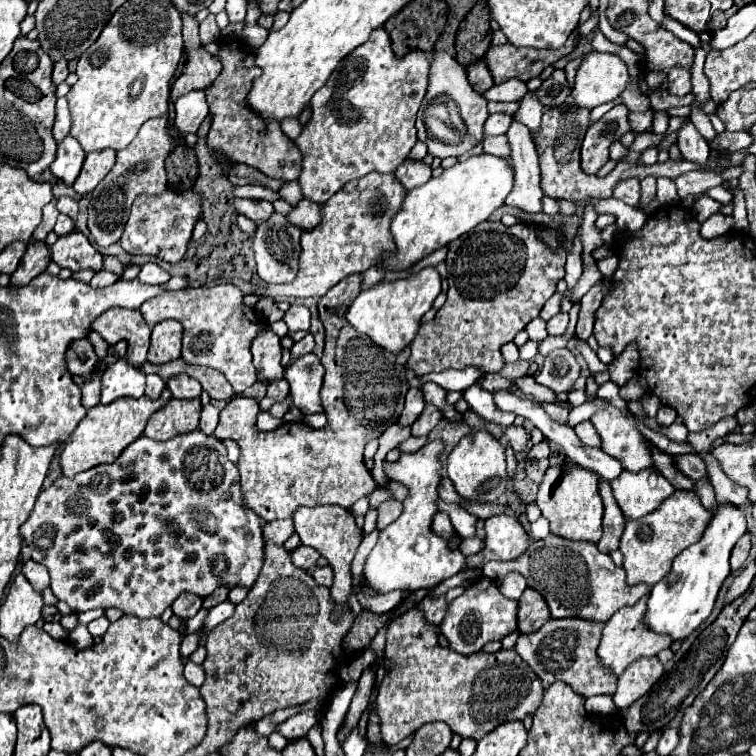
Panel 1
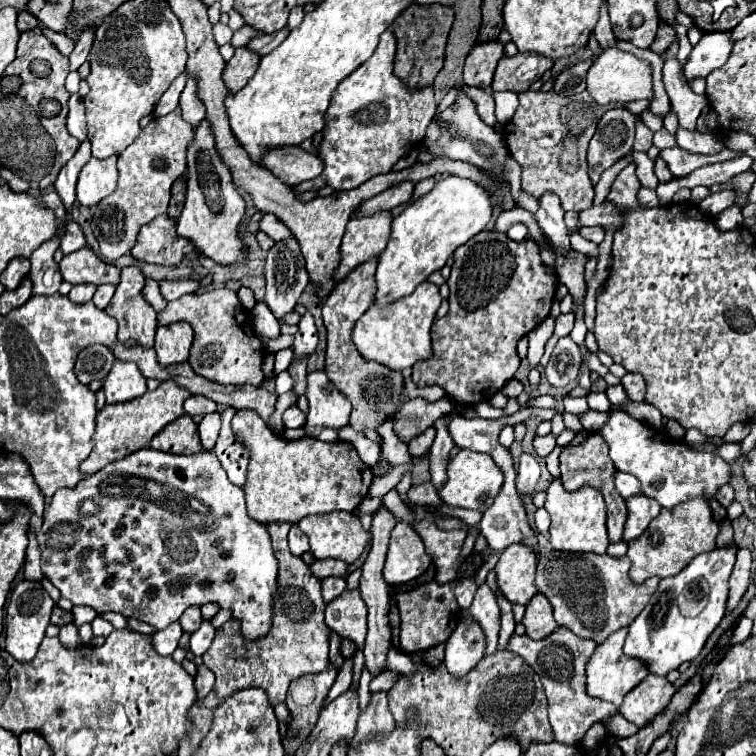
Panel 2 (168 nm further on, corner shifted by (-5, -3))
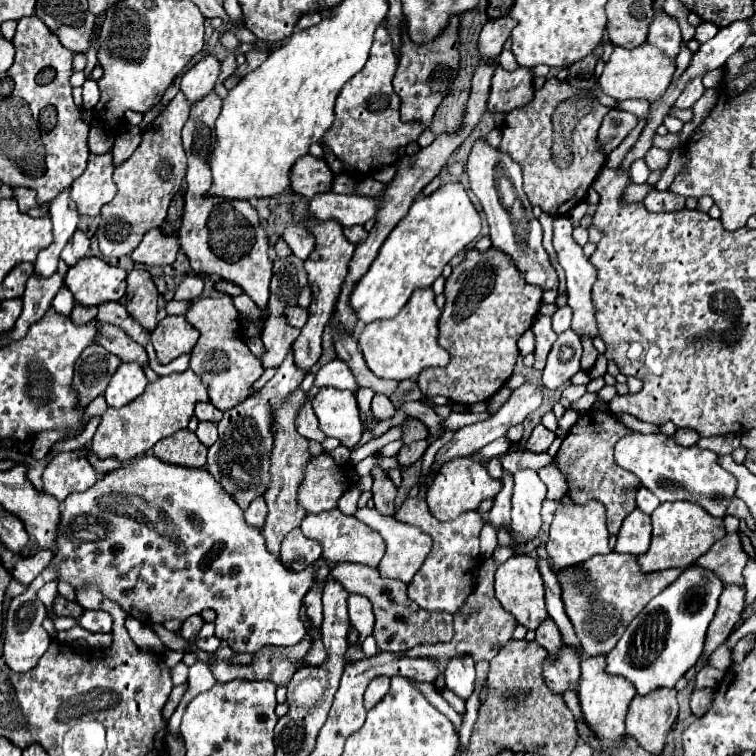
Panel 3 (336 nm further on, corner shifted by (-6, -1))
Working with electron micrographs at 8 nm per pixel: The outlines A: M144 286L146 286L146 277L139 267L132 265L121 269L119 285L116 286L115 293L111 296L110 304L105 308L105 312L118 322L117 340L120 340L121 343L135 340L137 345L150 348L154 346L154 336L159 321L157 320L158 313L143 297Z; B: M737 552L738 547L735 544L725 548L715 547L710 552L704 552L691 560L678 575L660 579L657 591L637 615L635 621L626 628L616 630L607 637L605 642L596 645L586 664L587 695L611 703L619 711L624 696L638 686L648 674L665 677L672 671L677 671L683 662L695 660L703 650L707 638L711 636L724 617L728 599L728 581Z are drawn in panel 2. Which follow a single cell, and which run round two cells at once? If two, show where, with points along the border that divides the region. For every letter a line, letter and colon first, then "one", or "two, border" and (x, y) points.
A: one
B: two, border (627, 627), (621, 650), (629, 658), (635, 658), (639, 661), (649, 673)

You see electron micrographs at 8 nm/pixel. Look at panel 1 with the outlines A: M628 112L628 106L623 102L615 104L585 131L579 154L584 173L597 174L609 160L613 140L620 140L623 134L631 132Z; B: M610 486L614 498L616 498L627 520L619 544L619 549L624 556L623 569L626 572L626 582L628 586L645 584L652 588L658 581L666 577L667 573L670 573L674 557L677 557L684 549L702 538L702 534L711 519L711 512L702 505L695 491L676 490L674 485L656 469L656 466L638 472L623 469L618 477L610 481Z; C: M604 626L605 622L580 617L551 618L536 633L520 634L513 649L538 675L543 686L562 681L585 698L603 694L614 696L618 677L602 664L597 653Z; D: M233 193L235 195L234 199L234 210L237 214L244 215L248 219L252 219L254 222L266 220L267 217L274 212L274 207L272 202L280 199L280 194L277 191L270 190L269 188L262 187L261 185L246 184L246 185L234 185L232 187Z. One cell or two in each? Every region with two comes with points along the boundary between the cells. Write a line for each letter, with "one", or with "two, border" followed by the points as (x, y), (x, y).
A: one
B: two, border (676, 491), (666, 497), (648, 514), (627, 520)
C: one
D: two, border (236, 198), (267, 199), (271, 203)

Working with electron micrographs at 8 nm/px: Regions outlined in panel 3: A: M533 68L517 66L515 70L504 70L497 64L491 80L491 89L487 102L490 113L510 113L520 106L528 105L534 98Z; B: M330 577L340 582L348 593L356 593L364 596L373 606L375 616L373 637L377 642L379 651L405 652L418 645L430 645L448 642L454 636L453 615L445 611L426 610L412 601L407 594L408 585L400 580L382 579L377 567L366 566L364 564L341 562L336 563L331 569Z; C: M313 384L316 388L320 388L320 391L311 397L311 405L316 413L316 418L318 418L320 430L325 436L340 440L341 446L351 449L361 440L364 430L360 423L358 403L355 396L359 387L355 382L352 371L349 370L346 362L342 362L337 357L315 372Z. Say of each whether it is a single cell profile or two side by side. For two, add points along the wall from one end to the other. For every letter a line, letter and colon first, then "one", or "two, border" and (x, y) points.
A: one
B: one
C: two, border (319, 387), (332, 385), (339, 388), (347, 388), (354, 393)

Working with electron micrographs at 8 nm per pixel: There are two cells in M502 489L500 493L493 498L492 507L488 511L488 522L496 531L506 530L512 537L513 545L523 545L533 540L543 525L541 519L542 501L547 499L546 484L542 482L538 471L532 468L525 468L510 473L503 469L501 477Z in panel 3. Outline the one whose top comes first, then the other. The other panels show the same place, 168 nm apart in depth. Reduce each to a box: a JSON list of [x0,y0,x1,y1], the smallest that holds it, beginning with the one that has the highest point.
[[511,468,547,545],[488,469,514,538]]

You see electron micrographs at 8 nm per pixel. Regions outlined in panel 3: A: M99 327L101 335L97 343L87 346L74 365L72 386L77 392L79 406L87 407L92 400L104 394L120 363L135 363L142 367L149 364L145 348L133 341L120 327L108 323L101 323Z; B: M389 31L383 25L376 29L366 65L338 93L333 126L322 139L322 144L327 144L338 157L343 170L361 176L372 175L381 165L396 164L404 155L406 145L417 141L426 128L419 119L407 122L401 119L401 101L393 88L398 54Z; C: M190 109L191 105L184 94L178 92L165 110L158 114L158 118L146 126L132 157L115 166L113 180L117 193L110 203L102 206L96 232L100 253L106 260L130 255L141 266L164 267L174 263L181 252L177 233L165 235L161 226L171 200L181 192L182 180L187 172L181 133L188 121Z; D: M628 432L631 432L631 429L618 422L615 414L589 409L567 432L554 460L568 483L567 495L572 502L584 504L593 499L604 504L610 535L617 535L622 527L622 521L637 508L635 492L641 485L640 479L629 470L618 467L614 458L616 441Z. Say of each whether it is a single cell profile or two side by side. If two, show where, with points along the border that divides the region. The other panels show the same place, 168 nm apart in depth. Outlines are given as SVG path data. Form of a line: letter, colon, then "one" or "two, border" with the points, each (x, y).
A: two, border (97, 343), (111, 353), (114, 353), (121, 362)
B: one
C: two, border (160, 227), (151, 228), (142, 237), (138, 245), (128, 254)
D: one

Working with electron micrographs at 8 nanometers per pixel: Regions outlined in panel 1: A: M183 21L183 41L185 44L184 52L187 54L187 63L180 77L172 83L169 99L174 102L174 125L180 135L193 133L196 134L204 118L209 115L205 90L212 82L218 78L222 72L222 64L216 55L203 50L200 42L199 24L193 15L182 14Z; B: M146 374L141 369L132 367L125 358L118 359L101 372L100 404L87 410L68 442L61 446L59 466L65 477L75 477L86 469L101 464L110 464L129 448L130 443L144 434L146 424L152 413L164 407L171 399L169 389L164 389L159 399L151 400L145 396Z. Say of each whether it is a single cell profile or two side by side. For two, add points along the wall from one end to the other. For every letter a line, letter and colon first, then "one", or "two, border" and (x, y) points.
A: two, border (204, 90), (190, 90), (174, 102)
B: two, border (144, 396), (137, 398), (121, 397), (100, 404)

